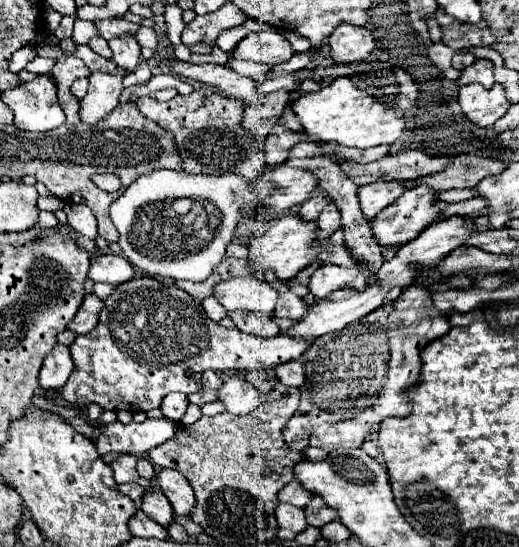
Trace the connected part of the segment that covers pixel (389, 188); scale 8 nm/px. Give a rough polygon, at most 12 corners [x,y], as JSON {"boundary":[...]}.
{"boundary":[[383,179],[359,187],[365,219],[401,197],[401,181]]}

